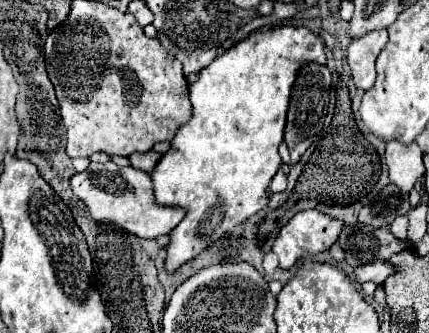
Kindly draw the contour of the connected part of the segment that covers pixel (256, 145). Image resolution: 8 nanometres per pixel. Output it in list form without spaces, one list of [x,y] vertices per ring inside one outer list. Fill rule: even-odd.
[[[275,27],[269,31],[251,33],[247,39],[241,39],[237,45],[227,49],[217,61],[207,65],[199,73],[199,79],[193,85],[189,85],[193,119],[177,131],[177,135],[171,141],[171,149],[165,155],[161,155],[159,163],[151,171],[155,203],[185,209],[185,217],[169,233],[169,241],[163,245],[163,249],[167,251],[167,273],[177,271],[181,265],[205,251],[213,241],[221,239],[225,233],[231,233],[237,225],[245,223],[251,215],[269,205],[267,189],[273,175],[281,167],[279,143],[283,141],[289,93],[297,77],[297,69],[309,61],[325,63],[323,41],[305,27]]]

